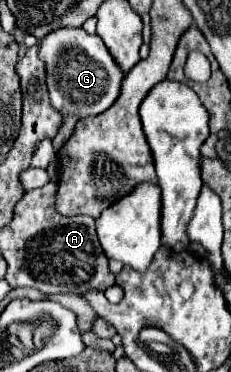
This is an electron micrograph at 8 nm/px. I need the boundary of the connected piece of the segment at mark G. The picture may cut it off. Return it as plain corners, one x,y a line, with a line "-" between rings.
59,28
59,30
53,30
51,34
47,34
45,38
41,38
39,40
39,58
43,58
43,64
47,66
47,90
49,90
51,106
63,116
63,124
61,124
57,136
53,138
55,152
59,152
63,148
63,142
67,142
71,138
79,120
83,120
85,116
97,116
97,114
105,112
117,100
119,86
121,86
121,80
125,74
119,70
119,66
115,64
115,60
103,46
103,40
99,36
89,36
83,28

